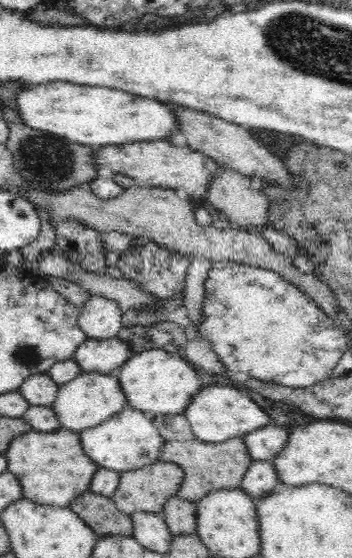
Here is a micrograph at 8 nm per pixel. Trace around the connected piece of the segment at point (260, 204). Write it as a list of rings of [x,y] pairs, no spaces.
[[[219,164],[219,173],[209,183],[205,201],[209,201],[228,221],[241,227],[252,225],[255,227],[267,226],[269,222],[269,199],[263,194],[256,180],[252,177],[239,174],[233,168]]]

